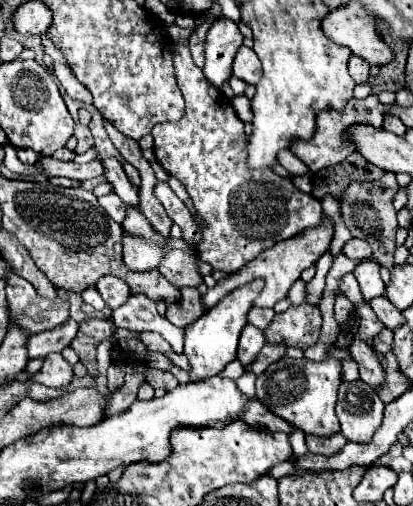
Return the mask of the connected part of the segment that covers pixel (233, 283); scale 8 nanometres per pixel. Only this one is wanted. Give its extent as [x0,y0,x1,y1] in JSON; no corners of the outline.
[203,216,333,310]

